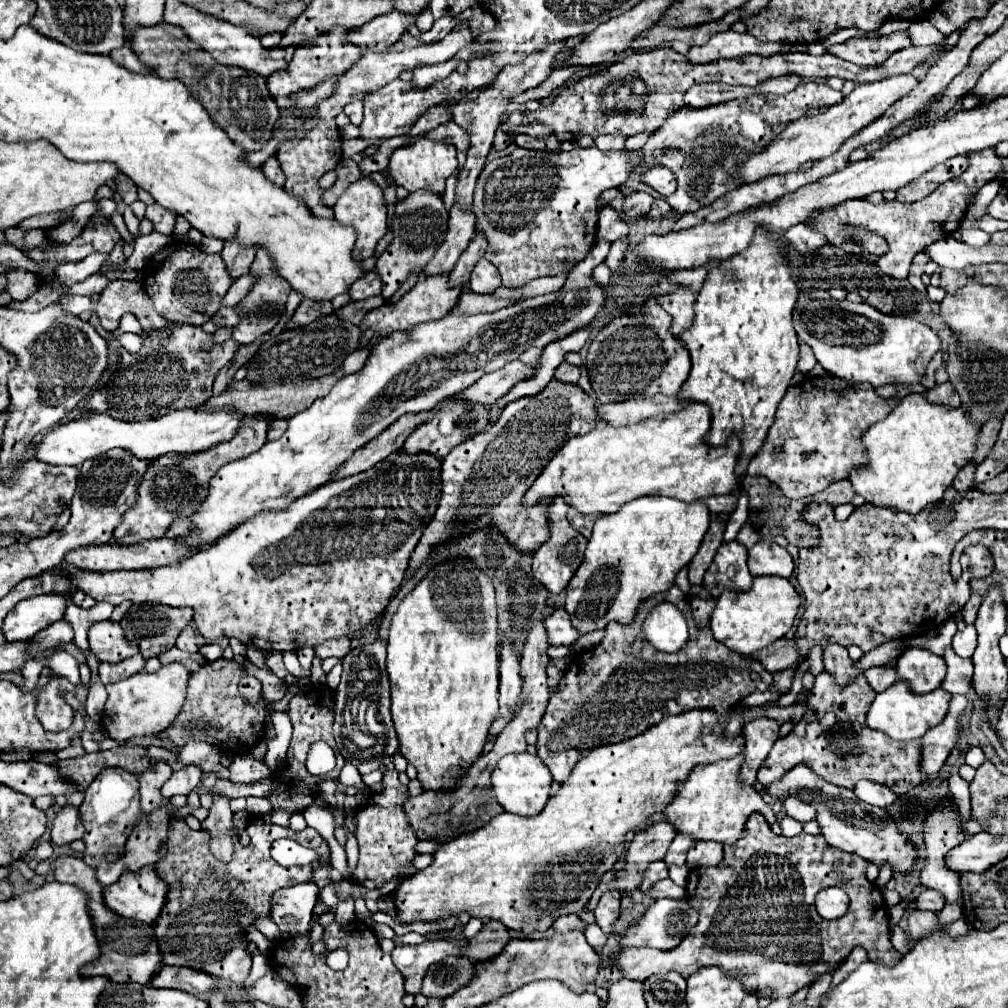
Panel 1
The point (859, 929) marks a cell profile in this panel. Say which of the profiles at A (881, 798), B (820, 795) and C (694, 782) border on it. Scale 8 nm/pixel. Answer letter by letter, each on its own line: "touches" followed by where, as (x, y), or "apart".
A: apart
B: touches (843, 850)
C: touches (746, 823)

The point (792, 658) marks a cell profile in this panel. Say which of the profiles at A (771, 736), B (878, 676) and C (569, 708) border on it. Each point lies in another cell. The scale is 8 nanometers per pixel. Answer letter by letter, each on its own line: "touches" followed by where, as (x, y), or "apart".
A: apart
B: apart
C: touches (762, 664)

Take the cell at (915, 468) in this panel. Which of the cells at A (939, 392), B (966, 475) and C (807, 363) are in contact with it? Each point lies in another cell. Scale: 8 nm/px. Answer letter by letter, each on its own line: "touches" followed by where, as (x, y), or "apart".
A: touches (945, 406)
B: touches (959, 470)
C: apart

